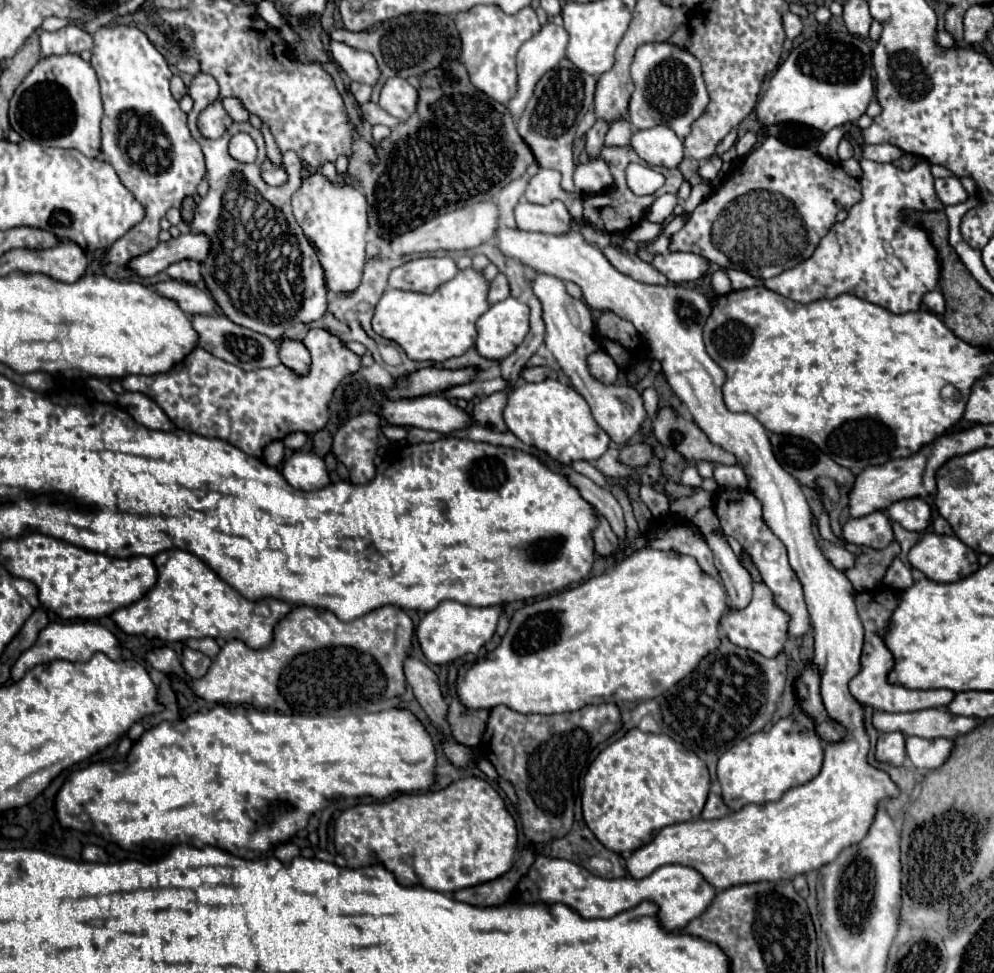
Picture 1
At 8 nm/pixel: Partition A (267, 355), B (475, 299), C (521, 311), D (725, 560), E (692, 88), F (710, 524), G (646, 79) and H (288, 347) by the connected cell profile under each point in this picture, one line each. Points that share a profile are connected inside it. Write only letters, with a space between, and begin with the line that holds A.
A
B
C
D
E G
F
H

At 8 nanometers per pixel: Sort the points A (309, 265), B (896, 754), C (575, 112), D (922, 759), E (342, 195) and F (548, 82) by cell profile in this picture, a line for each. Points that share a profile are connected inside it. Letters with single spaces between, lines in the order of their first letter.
A
B
C F
D
E

